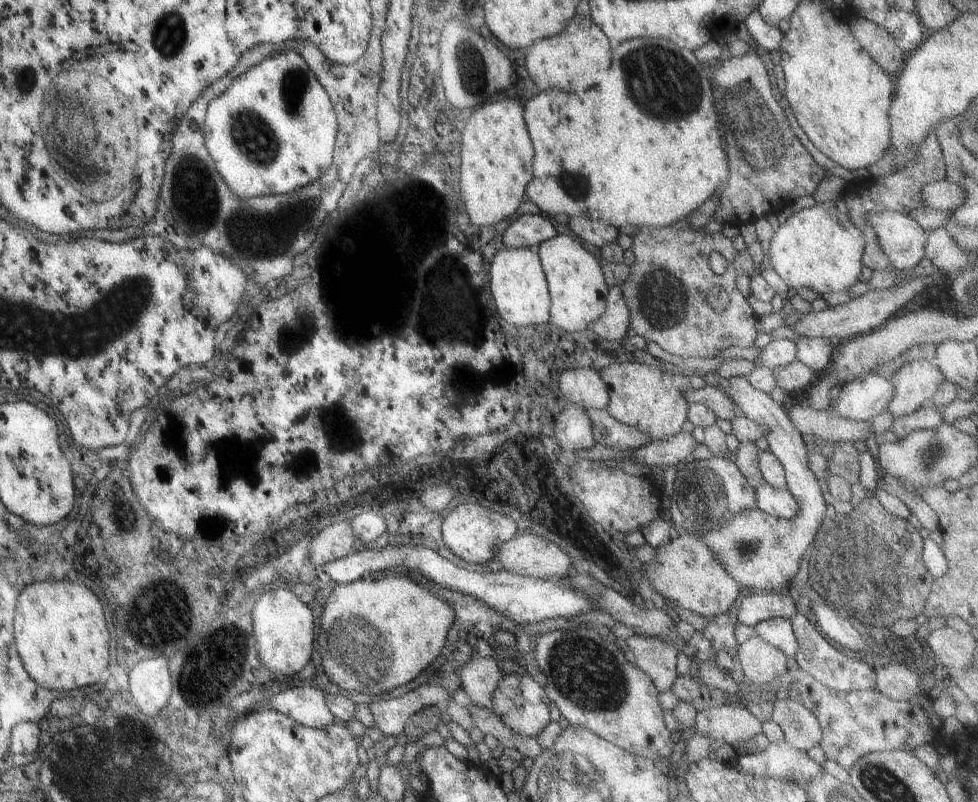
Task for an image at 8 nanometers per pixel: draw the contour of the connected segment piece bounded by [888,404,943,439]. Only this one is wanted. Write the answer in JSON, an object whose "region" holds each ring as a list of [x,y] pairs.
{"region":[[[926,404],[914,410],[911,414],[893,418],[891,427],[888,430],[895,438],[900,439],[913,431],[935,428],[943,422],[939,410],[941,408],[933,408],[933,406]]]}

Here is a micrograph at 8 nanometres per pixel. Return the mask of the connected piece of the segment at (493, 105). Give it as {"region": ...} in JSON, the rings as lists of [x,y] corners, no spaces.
{"region":[[[501,97],[475,106],[461,130],[459,190],[463,208],[475,226],[504,220],[517,209],[525,187],[532,179],[532,144],[516,100]]]}

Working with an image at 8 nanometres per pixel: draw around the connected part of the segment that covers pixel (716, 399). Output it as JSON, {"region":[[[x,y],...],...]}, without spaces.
{"region":[[[688,384],[686,388],[683,388],[683,398],[685,398],[687,404],[703,404],[717,418],[730,421],[736,415],[733,401],[725,396],[721,389],[713,386],[706,385],[705,388],[695,389]]]}

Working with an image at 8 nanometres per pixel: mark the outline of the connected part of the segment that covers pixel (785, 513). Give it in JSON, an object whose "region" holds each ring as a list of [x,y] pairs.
{"region":[[[767,483],[753,489],[755,507],[775,518],[793,518],[797,514],[797,502],[787,489],[776,489]]]}

